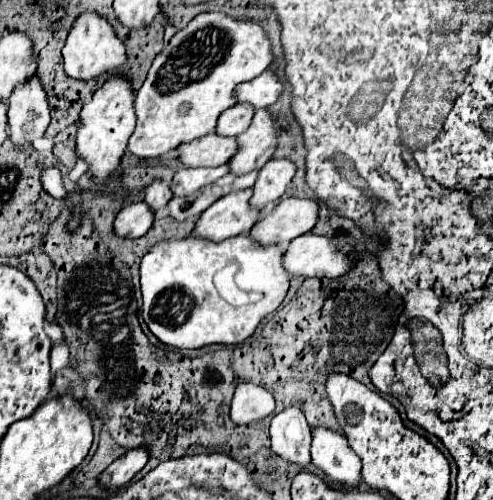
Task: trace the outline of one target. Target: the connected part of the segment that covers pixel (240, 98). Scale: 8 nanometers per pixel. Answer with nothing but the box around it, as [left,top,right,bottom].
[236,72,284,110]

